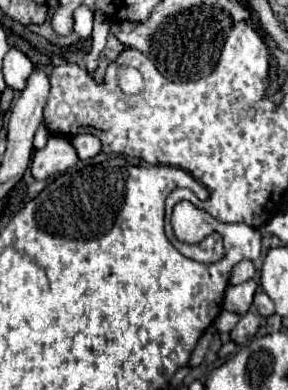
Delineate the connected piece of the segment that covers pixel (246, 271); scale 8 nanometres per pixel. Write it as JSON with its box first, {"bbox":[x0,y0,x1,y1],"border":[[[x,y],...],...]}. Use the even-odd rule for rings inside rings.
{"bbox":[230,261,256,285],"border":[[[240,261],[240,263],[238,263],[238,265],[234,265],[234,269],[232,269],[230,283],[232,283],[232,285],[244,283],[244,281],[252,279],[252,277],[254,277],[254,273],[256,273],[256,269],[254,269],[252,261]]]}

